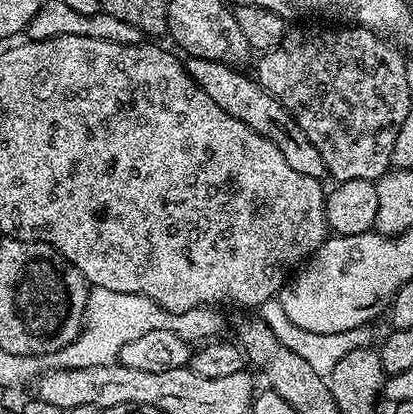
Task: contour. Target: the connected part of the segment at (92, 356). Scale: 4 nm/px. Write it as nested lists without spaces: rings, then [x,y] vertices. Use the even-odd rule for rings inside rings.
[[[93,287],[88,296],[84,325],[72,342],[63,350],[49,355],[51,367],[59,370],[72,368],[92,368],[93,366],[108,366],[117,363],[120,348],[132,340],[140,340],[144,332],[153,330],[171,330],[185,342],[201,343],[203,340],[213,339],[222,330],[222,322],[218,319],[217,309],[199,308],[189,310],[183,314],[173,314],[160,304],[148,300],[148,296],[136,296],[128,292],[112,292],[109,288]]]

